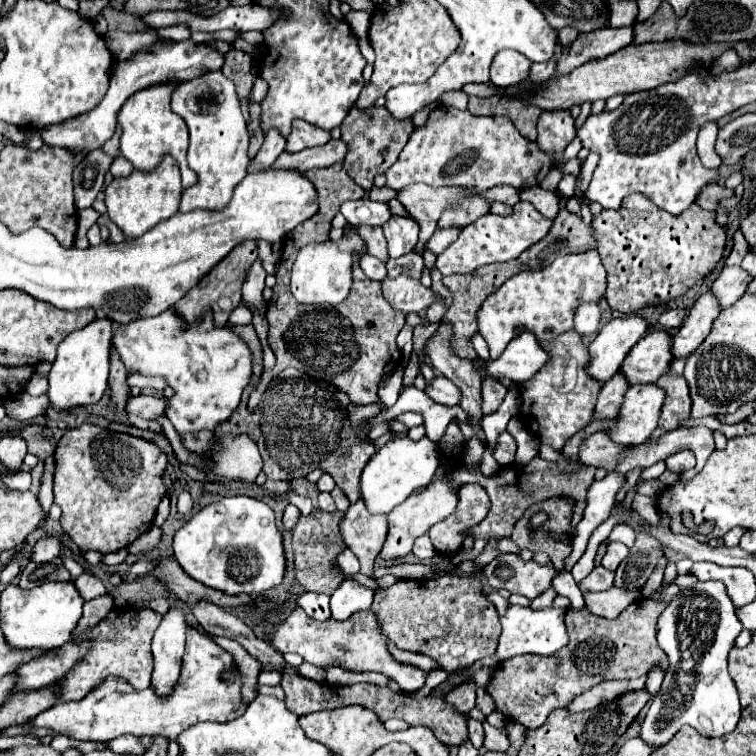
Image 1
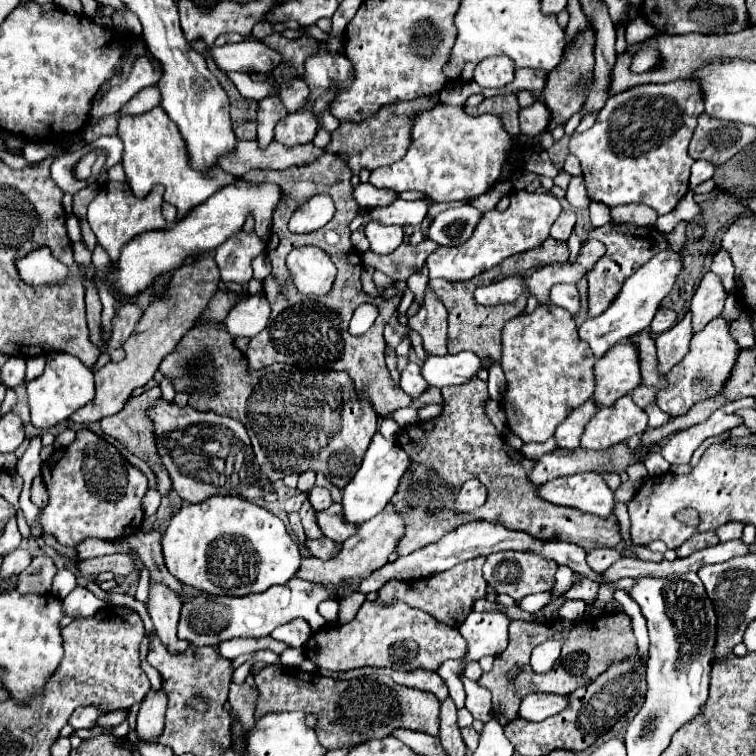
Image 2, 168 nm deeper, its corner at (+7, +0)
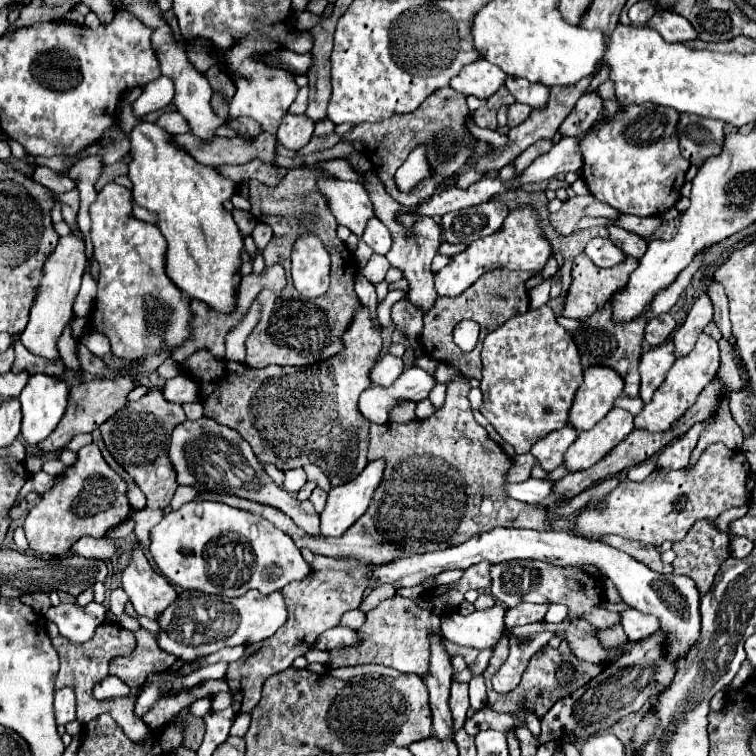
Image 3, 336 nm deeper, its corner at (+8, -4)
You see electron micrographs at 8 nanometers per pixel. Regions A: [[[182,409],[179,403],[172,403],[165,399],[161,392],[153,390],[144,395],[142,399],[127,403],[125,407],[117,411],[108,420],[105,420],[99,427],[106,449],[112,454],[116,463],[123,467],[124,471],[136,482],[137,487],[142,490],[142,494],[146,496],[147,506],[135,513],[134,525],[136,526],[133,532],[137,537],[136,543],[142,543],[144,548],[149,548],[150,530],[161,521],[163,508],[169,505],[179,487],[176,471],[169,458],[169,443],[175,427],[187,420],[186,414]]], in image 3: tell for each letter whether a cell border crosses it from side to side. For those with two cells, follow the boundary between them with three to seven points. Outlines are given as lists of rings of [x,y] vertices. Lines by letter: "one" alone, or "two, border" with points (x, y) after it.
A: one

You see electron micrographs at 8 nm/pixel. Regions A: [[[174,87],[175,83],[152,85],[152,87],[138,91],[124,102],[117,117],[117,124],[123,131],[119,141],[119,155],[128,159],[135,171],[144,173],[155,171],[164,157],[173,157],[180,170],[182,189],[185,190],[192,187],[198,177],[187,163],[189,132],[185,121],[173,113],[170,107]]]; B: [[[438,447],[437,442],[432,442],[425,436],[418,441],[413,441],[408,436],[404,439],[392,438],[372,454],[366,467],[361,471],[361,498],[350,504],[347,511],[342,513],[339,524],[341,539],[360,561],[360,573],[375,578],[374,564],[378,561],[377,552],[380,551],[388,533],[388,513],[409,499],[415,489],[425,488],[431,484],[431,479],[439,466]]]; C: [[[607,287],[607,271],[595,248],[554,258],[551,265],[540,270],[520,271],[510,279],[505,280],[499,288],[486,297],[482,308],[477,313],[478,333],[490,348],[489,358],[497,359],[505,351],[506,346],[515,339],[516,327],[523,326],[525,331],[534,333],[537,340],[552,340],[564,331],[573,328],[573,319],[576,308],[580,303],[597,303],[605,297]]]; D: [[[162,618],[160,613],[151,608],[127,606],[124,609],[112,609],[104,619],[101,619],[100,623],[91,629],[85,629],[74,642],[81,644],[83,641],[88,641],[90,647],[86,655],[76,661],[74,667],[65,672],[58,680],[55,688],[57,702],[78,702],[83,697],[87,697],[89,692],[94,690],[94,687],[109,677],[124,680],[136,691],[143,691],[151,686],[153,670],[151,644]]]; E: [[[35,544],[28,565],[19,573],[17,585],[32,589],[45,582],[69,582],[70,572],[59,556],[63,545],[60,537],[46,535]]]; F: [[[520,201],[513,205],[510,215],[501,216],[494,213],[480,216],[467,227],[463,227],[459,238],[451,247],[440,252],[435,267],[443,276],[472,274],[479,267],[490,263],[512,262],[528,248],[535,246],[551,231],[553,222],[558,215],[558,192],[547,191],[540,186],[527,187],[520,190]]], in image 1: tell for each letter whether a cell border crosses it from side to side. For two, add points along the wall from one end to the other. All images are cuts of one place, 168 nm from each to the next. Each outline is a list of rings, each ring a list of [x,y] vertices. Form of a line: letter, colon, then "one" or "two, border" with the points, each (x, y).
A: one
B: two, border (362, 498), (364, 506), (369, 511), (373, 514), (383, 514), (386, 516)
C: one
D: one
E: two, border (59, 556), (47, 562), (30, 560)
F: two, border (521, 200), (526, 199), (537, 210), (553, 220)

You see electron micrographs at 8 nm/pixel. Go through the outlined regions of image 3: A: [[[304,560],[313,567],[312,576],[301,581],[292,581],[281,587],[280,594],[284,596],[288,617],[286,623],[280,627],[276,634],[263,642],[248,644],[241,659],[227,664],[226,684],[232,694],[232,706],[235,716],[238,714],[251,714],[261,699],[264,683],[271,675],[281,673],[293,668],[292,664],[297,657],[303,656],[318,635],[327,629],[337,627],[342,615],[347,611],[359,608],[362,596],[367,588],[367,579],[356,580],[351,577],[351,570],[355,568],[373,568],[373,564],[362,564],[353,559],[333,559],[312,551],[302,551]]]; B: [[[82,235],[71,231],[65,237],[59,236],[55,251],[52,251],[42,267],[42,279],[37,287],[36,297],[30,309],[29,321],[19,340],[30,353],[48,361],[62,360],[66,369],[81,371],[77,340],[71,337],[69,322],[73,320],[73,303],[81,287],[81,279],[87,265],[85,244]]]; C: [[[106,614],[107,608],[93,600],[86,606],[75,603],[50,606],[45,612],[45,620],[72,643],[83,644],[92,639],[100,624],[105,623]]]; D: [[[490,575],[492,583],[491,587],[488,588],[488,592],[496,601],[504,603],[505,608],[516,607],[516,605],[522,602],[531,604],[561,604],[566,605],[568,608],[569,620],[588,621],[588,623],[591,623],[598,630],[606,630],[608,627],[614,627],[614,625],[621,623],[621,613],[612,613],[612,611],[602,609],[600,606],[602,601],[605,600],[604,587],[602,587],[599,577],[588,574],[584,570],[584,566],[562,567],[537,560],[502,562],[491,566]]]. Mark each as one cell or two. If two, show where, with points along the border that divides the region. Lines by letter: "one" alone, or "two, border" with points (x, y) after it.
A: one
B: two, border (68, 326), (62, 331), (57, 341), (60, 358)
C: one
D: one

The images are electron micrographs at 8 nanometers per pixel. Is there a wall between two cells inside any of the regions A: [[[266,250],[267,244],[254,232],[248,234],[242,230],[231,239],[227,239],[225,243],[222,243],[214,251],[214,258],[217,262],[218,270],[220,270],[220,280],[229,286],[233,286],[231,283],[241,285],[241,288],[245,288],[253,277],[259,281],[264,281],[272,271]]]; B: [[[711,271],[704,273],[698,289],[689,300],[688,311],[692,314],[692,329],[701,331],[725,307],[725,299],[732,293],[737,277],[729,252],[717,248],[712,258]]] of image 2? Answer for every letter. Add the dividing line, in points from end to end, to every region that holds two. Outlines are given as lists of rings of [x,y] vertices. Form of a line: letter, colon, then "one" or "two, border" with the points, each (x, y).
A: two, border (265, 254), (258, 255), (253, 260), (253, 276)
B: two, border (710, 271), (720, 279), (727, 294)

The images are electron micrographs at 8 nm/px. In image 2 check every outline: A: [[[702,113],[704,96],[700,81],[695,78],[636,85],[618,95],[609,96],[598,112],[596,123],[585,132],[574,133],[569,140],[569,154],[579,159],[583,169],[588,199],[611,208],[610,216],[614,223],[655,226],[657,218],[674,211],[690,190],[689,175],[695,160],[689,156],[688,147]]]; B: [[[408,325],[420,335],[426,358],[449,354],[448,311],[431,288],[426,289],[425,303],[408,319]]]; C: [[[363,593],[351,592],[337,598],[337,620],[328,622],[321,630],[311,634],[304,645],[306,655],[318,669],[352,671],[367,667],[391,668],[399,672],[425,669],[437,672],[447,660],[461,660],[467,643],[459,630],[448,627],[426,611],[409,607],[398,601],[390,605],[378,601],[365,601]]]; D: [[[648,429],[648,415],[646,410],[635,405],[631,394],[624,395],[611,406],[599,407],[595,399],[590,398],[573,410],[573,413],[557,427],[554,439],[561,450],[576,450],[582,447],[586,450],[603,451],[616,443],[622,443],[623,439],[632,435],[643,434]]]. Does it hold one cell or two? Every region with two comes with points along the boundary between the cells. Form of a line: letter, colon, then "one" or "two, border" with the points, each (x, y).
A: two, border (611, 208), (620, 204), (641, 203), (650, 206), (659, 215)
B: one
C: two, border (364, 600), (350, 620), (340, 624), (332, 623), (327, 625)
D: two, border (599, 407), (584, 426), (580, 436), (580, 445)

